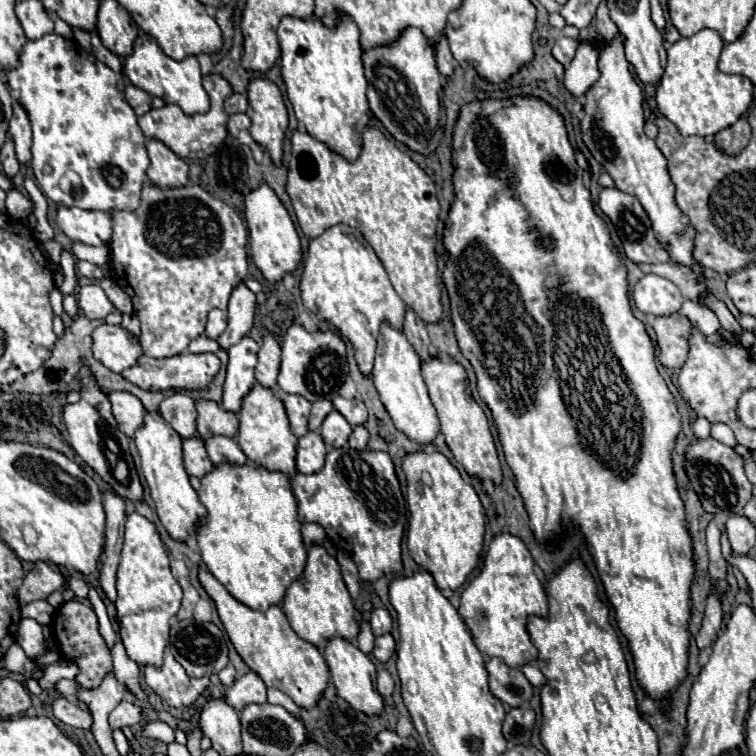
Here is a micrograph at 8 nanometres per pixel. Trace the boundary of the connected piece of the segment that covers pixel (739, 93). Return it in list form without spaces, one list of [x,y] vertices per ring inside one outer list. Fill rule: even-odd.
[[[709,28],[697,32],[695,36],[681,38],[667,48],[667,68],[656,88],[657,108],[683,136],[717,134],[739,120],[753,100],[751,80],[745,76],[723,74],[717,68],[721,48],[721,36]]]

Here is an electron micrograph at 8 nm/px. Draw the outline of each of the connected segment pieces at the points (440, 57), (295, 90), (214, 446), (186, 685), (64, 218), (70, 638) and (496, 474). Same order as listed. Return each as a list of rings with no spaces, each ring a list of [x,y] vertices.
[[[441,34],[439,40],[435,42],[435,58],[437,58],[437,68],[443,76],[451,76],[457,60],[453,58],[451,50],[449,50],[449,44],[447,44],[447,38]]]
[[[339,12],[337,22],[333,26],[325,26],[321,18],[295,18],[285,16],[277,28],[277,38],[281,46],[281,76],[287,86],[287,98],[293,104],[297,120],[305,126],[305,130],[325,142],[331,150],[339,152],[347,160],[355,160],[361,152],[361,134],[363,128],[369,124],[369,104],[367,104],[367,80],[363,76],[361,64],[361,44],[359,44],[359,30],[357,24],[351,20],[349,14]]]
[[[211,434],[203,442],[205,442],[207,454],[209,454],[213,464],[219,464],[219,460],[235,460],[235,464],[245,464],[247,462],[247,456],[241,452],[237,442],[229,436]]]
[[[169,646],[165,648],[163,666],[155,668],[151,664],[145,666],[145,682],[159,694],[169,706],[183,708],[191,706],[209,686],[209,678],[193,680],[185,674],[183,666],[173,658]]]
[[[57,208],[57,224],[73,242],[103,244],[111,238],[111,214],[83,208]]]
[[[71,600],[71,602],[61,604],[61,608],[57,608],[57,612],[53,616],[51,630],[53,630],[55,640],[59,642],[63,658],[73,660],[81,668],[81,672],[77,674],[75,680],[83,688],[99,686],[103,676],[113,668],[113,664],[111,664],[111,652],[99,634],[99,624],[97,624],[97,616],[95,616],[93,608],[87,602],[79,602],[79,600]]]
[[[431,356],[429,360],[421,362],[421,372],[441,422],[441,434],[445,436],[445,442],[449,450],[453,452],[455,460],[467,470],[467,474],[477,478],[489,478],[495,484],[499,484],[501,468],[499,468],[493,436],[489,430],[489,422],[483,408],[471,396],[465,368],[455,360],[443,360],[439,356]]]

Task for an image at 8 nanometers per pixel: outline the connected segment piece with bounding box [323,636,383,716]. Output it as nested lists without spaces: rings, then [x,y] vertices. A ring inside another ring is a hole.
[[[331,638],[327,642],[327,646],[323,648],[323,656],[327,660],[329,672],[331,672],[331,680],[339,692],[339,696],[343,696],[343,700],[347,700],[355,710],[367,712],[369,716],[375,716],[383,710],[383,698],[377,694],[375,688],[375,666],[371,662],[371,658],[367,654],[363,654],[355,644],[351,644],[345,638]]]

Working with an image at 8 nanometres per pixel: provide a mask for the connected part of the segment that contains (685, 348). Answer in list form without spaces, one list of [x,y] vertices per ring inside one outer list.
[[[669,314],[669,316],[657,316],[653,322],[653,330],[657,334],[659,344],[659,362],[665,368],[681,368],[687,360],[689,352],[689,330],[691,322],[681,314]]]

